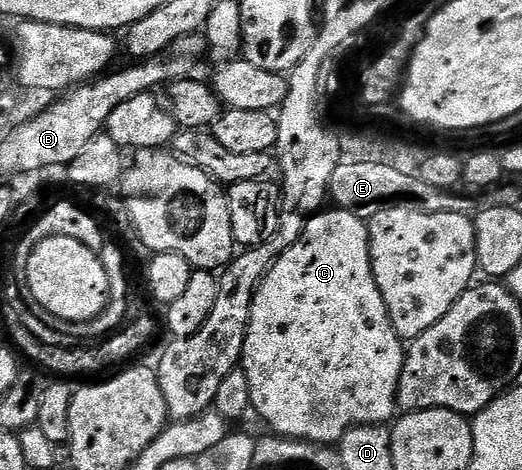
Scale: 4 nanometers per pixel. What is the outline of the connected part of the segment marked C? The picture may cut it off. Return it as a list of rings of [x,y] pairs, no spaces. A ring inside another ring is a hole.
[[[326,208],[309,218],[303,235],[267,271],[267,275],[257,282],[257,290],[251,303],[251,319],[247,327],[247,335],[241,352],[240,368],[247,375],[247,384],[251,387],[251,409],[258,413],[274,434],[283,437],[294,437],[300,441],[318,441],[321,445],[333,445],[340,442],[341,437],[356,425],[385,425],[394,420],[393,413],[398,412],[397,388],[405,362],[406,346],[403,339],[395,331],[391,323],[391,315],[387,311],[387,303],[377,290],[373,268],[369,262],[369,226],[362,218],[345,209]]]

